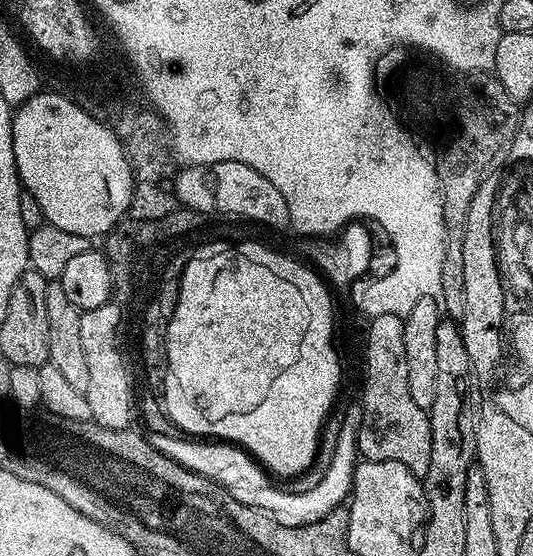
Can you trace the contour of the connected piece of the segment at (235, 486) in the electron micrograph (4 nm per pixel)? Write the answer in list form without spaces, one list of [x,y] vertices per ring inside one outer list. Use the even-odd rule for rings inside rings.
[[[355,403],[355,405],[348,407],[347,414],[343,417],[343,426],[340,427],[339,434],[335,437],[335,450],[332,451],[331,458],[327,461],[327,469],[331,472],[332,481],[323,477],[316,485],[311,485],[308,489],[299,489],[296,493],[290,493],[287,489],[278,489],[275,486],[276,482],[271,477],[263,481],[263,478],[268,475],[265,473],[259,477],[264,466],[260,465],[250,453],[242,448],[237,453],[231,453],[235,447],[234,444],[208,443],[203,439],[188,439],[183,435],[155,435],[150,439],[150,442],[157,451],[171,457],[172,460],[184,465],[187,469],[214,481],[241,503],[251,501],[249,507],[257,507],[261,511],[270,513],[282,525],[308,525],[309,523],[323,521],[325,515],[329,515],[334,509],[340,508],[348,500],[351,480],[355,474],[357,458],[360,456],[359,428],[362,418],[362,404]]]

